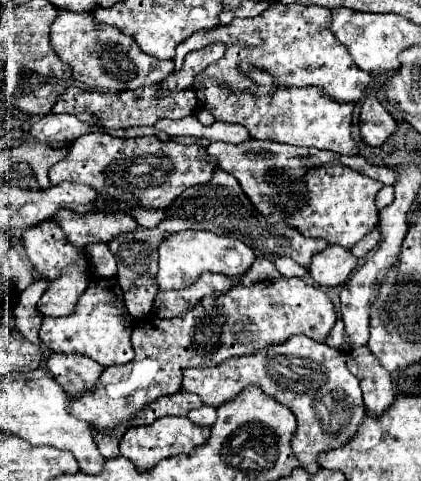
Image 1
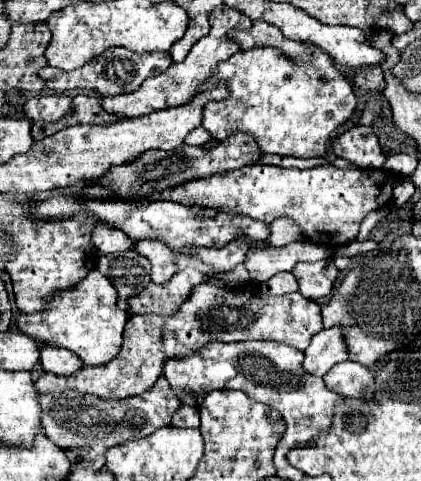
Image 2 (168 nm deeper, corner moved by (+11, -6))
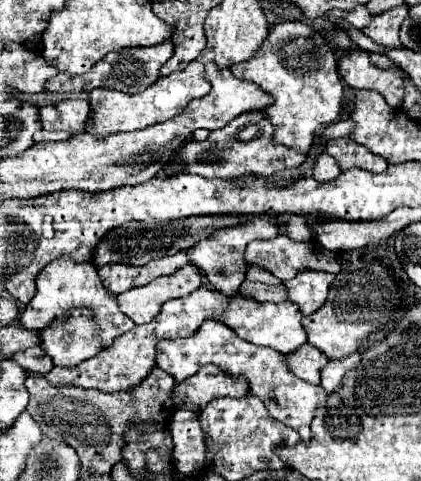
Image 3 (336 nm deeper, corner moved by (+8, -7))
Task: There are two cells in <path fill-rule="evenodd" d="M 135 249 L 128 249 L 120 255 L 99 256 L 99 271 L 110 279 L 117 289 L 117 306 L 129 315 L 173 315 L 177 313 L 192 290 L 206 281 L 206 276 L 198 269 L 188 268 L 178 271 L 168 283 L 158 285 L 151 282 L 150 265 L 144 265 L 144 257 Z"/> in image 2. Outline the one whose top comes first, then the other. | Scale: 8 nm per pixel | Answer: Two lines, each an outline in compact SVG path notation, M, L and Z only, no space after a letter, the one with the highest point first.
M135 249L120 255L99 256L99 271L110 279L117 289L117 306L129 314L129 299L151 283L150 265L144 265L144 257Z
M188 268L176 272L172 279L168 280L168 283L158 285L151 282L140 293L129 299L129 315L173 315L173 313L178 312L184 300L188 299L192 290L205 281L204 273L201 273L198 269Z

